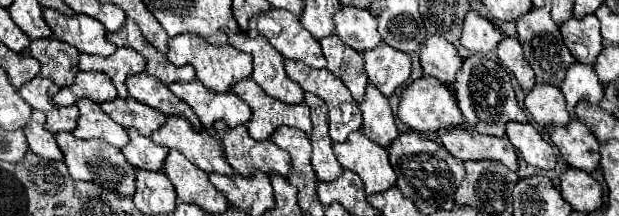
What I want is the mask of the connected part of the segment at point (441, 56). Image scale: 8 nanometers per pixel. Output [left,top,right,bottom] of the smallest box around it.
[420,35,462,85]

